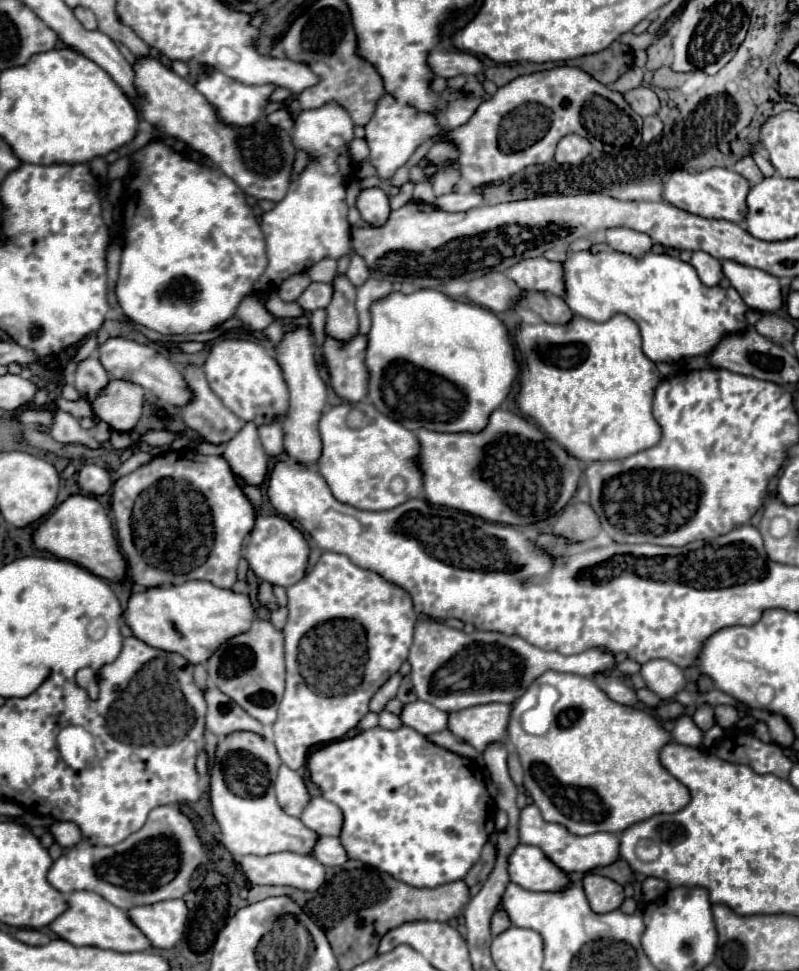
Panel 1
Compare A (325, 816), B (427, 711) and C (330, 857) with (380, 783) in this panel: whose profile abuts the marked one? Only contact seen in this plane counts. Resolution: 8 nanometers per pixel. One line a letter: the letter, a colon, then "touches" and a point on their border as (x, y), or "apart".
A: touches (340, 809)
B: touches (415, 730)
C: touches (344, 847)

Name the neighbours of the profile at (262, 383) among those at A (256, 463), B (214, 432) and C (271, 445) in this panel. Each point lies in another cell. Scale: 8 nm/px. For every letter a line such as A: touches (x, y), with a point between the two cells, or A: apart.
A: touches (253, 422)
B: touches (220, 398)
C: touches (268, 424)

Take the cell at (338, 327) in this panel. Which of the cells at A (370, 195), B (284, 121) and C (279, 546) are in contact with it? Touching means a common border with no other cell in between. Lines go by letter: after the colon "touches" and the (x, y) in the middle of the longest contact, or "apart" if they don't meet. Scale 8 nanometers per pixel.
A: apart
B: apart
C: apart

